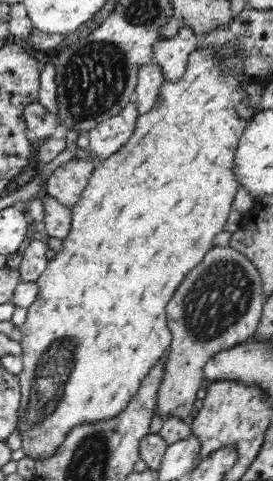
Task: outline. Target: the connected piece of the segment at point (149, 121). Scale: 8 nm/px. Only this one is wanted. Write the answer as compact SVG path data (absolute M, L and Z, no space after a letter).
M199 47L189 53L187 67L178 82L165 81L160 85L159 93L164 102L152 107L151 111L137 118L134 132L120 150L99 160L97 154L87 148L77 149L78 158L91 158L94 166L88 186L78 204L71 208L72 222L70 232L63 240L62 250L56 253L47 264L47 269L39 276L36 301L29 307L27 318L20 327L22 371L19 373L21 399L18 409L17 429L22 438L22 449L30 458L46 458L54 454L65 442L66 434L80 424L92 424L100 420L108 420L118 416L128 406L129 400L136 394L139 384L147 376L149 370L164 356L171 345L172 335L167 325L166 308L168 300L174 296L175 290L182 284L186 274L202 262L206 253L213 248L215 236L224 231L226 219L232 209L232 202L240 189L234 175L235 152L238 141L243 135L246 125L252 120L256 111L247 103L246 84L241 84L243 76L237 76L231 70L223 70L223 58L217 56L213 48Z

